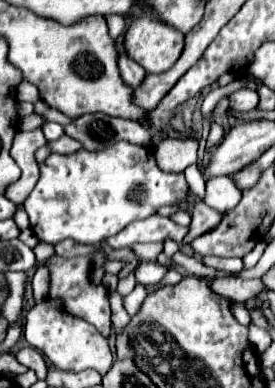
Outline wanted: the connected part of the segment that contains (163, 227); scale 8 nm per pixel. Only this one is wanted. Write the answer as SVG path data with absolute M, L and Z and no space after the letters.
M150 216L150 218L128 224L128 228L124 228L116 236L112 236L112 240L108 240L108 244L112 248L128 248L136 242L164 242L168 238L172 238L174 242L180 244L182 238L186 236L186 232L188 232L186 228L174 224L170 218Z

